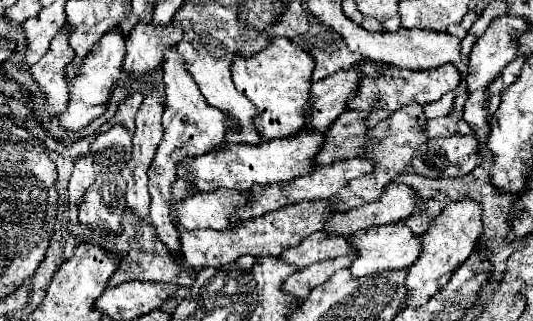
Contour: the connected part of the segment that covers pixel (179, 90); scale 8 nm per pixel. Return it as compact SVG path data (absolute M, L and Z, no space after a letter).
M173 47L167 51L163 61L163 73L165 73L165 113L163 113L163 127L165 137L161 145L157 147L155 159L149 167L149 191L151 191L151 207L149 217L151 223L157 229L159 239L181 259L177 253L179 249L179 231L175 229L175 223L169 217L169 203L171 203L171 183L177 177L177 163L179 159L185 159L189 153L207 153L225 143L225 133L231 127L231 117L221 113L217 107L211 107L201 91L195 87L195 81L191 75L187 75L183 67L183 59L179 59L179 51Z

